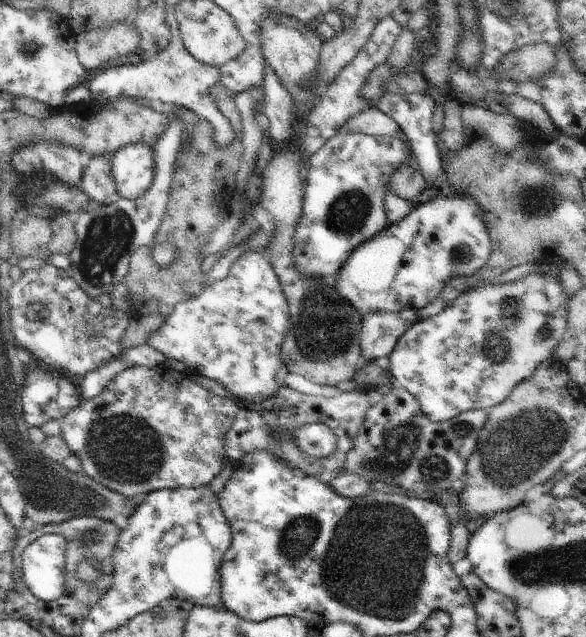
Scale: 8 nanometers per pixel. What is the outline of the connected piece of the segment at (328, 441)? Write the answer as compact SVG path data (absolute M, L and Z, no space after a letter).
M319 423L300 425L295 432L295 440L300 449L315 458L328 457L337 448L335 433L328 426Z

